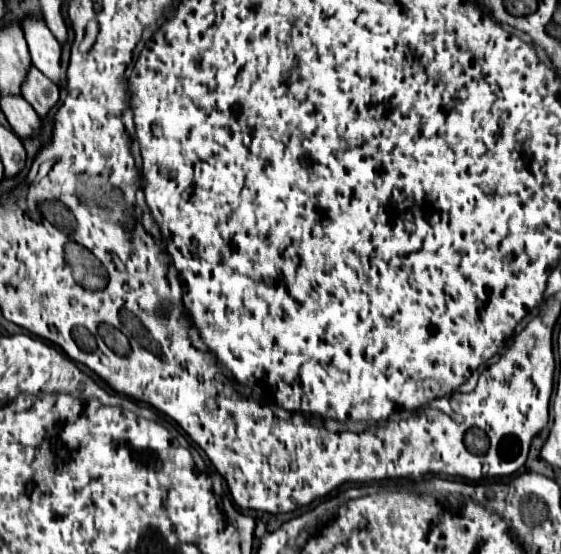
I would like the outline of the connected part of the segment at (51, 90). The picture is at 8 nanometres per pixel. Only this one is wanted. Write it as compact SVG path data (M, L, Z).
M30 67L28 79L26 79L24 87L22 87L22 95L34 107L38 117L42 117L42 119L46 119L50 109L60 99L58 87L48 77L44 77L36 67Z

